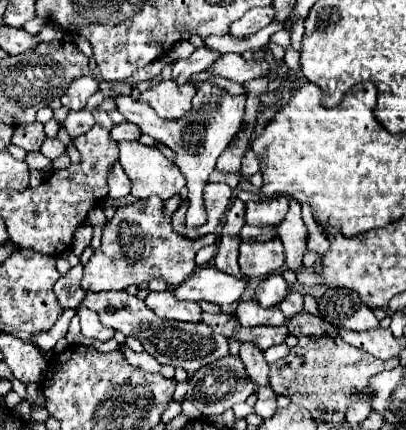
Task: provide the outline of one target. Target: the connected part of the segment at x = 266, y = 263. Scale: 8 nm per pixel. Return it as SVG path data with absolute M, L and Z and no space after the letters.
M278 237L264 243L240 243L240 269L246 277L258 279L284 265L284 247Z

